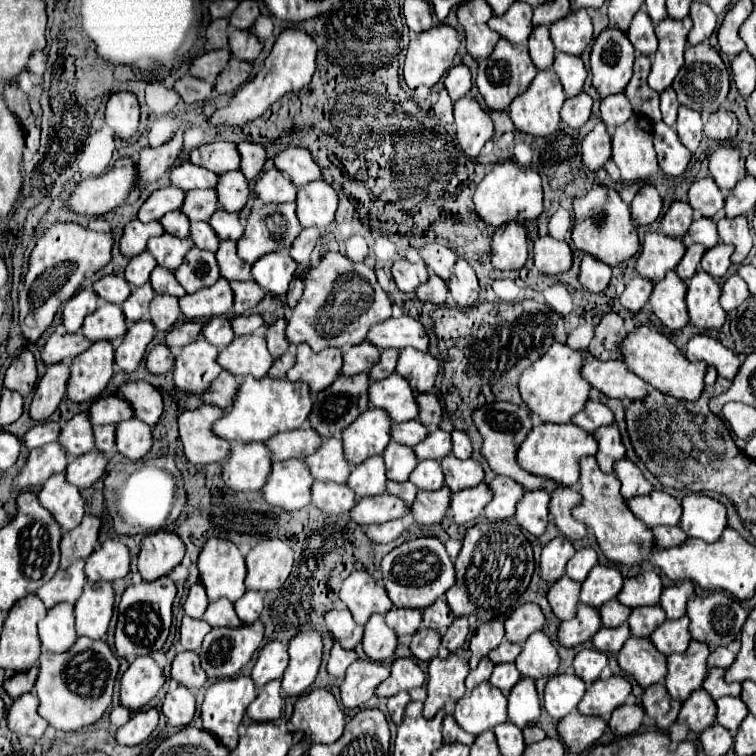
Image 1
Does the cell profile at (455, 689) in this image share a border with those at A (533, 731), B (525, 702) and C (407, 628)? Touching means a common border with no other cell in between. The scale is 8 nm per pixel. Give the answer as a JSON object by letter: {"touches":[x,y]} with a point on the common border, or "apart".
{"A":"apart","B":"apart","C":"apart"}

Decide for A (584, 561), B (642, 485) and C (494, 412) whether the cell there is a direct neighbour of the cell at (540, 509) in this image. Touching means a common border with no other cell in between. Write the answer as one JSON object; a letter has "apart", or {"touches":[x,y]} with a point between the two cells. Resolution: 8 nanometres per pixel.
{"A":"apart","B":"apart","C":{"touches":[536,489]}}

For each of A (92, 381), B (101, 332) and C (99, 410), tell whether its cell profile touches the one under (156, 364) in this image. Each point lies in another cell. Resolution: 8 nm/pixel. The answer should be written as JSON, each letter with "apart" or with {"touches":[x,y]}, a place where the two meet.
{"A":"apart","B":"apart","C":"apart"}

